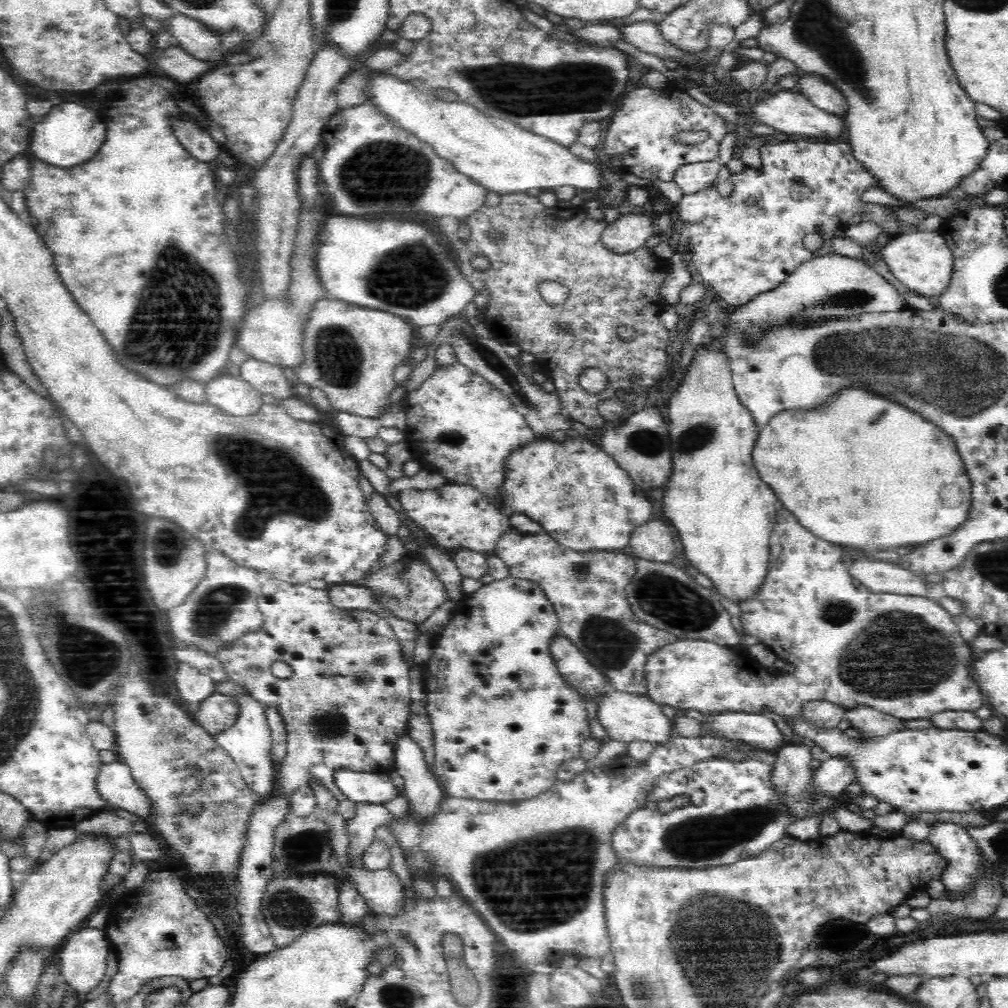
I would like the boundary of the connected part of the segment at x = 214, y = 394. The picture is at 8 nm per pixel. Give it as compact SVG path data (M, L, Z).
M220 375L205 384L207 403L224 415L255 415L265 404L264 395L254 390L241 376Z

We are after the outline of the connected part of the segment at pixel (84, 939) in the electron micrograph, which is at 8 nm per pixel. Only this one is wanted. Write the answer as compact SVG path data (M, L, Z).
M85 925L70 933L66 944L60 952L55 953L59 972L62 976L61 981L70 985L80 996L96 988L102 978L106 976L106 956L111 949L111 942L104 928L92 928Z

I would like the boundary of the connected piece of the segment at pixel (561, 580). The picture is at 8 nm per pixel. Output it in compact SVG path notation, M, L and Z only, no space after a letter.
M514 529L499 540L495 555L508 566L512 577L539 586L560 619L559 635L572 642L590 663L600 669L609 680L611 690L629 695L646 695L645 665L659 648L674 644L679 638L654 628L634 614L626 600L624 588L632 582L637 571L637 558L620 551L572 551L556 543L546 531L534 536L518 533Z

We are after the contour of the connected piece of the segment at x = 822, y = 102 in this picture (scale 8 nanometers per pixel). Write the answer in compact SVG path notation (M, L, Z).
M800 74L798 84L794 88L811 100L817 108L824 111L835 113L838 116L845 116L848 111L848 100L844 93L834 85L824 83L821 79L818 80L816 76Z

